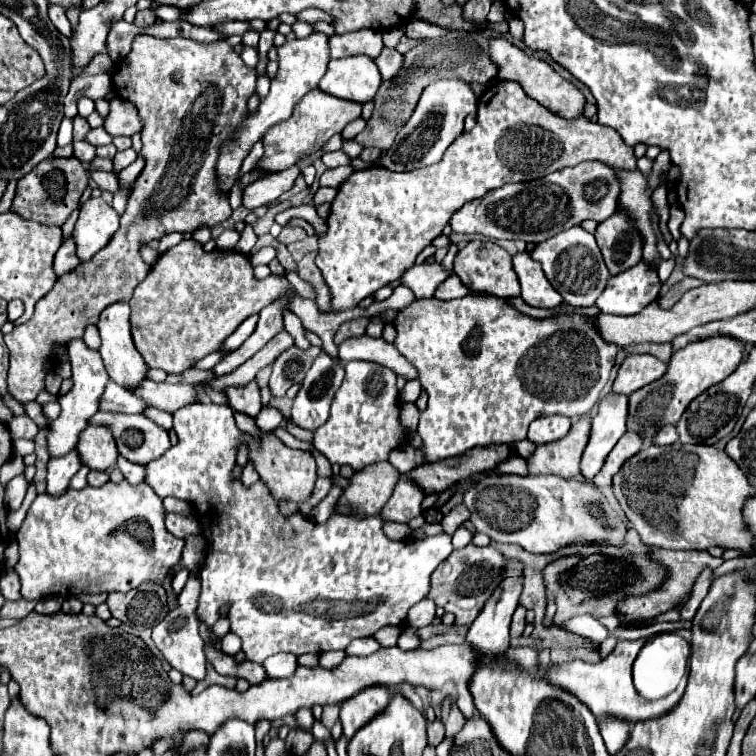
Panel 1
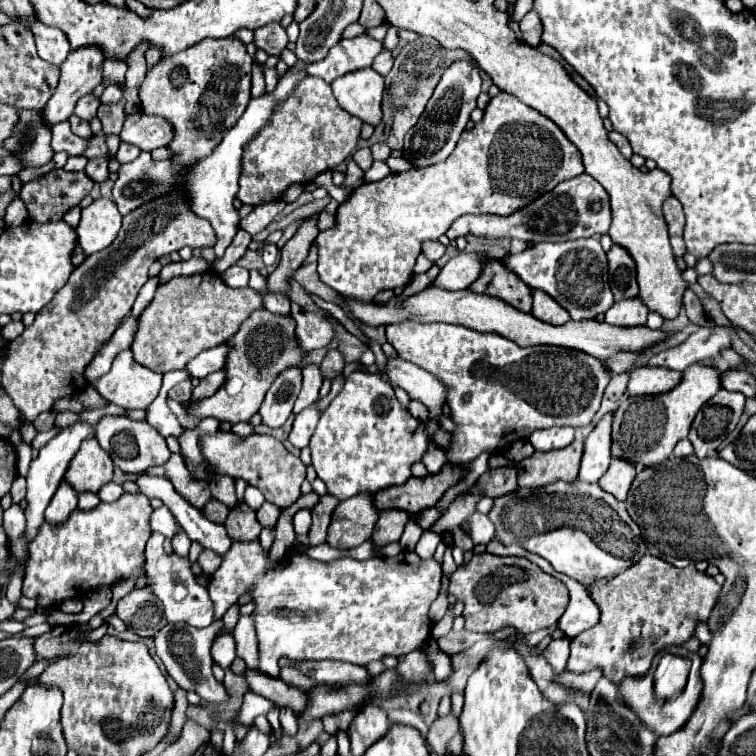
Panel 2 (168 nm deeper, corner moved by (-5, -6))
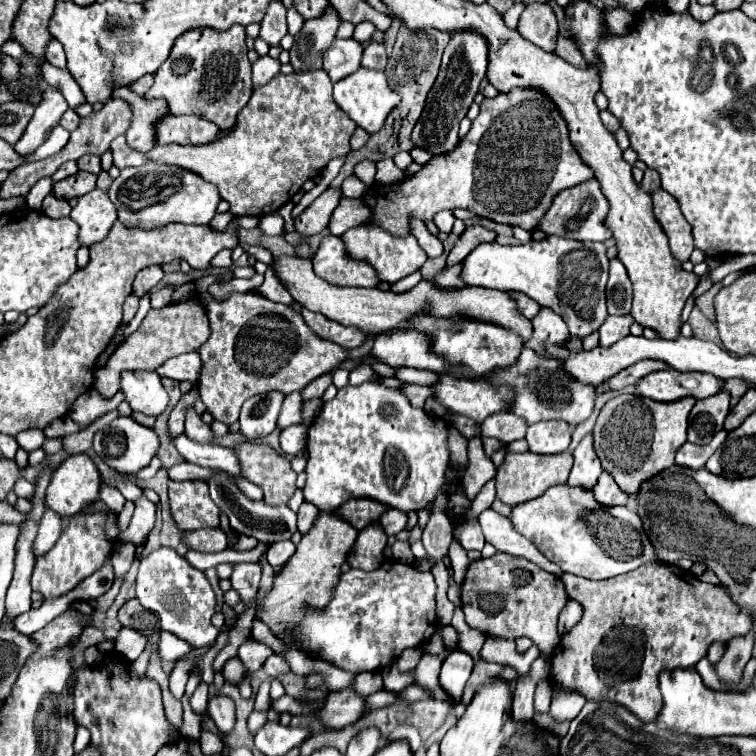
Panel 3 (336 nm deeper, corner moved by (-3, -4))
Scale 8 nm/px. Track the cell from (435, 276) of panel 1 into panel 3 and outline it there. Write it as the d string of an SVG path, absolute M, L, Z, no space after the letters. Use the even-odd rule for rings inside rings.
M550 235L542 241L530 241L526 245L498 245L498 243L482 243L478 245L464 261L462 261L462 271L460 279L466 285L478 285L478 287L490 287L490 289L500 289L500 291L522 291L528 297L532 297L536 303L542 307L550 307L560 317L564 317L570 335L586 337L592 331L596 331L604 319L606 319L606 281L608 281L608 257L606 257L606 247L602 243L592 243L592 241L574 241L574 239L564 239Z

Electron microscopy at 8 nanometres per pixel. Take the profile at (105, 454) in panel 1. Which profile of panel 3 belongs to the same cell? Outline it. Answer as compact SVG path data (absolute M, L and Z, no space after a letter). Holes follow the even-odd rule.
M86 453L66 457L52 477L52 485L46 493L46 507L56 509L62 517L80 513L84 505L98 499L100 471Z

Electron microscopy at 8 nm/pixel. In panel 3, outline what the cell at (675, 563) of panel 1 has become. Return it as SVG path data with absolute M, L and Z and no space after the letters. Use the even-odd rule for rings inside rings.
M656 559L630 573L604 581L590 581L568 573L562 575L562 581L566 585L568 597L582 603L584 617L562 637L560 645L554 649L550 657L550 677L564 689L578 689L586 699L616 701L632 709L640 721L654 721L656 713L660 711L658 673L662 669L696 665L706 655L710 643L728 643L732 637L744 635L750 629L748 611L736 607L720 585L702 583L696 575L690 577L690 573L686 575L680 567L664 565Z

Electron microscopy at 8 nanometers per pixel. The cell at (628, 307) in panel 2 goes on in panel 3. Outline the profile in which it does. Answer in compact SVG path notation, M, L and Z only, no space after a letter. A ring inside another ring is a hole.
M608 315L604 325L598 329L600 331L600 345L610 347L618 339L630 335L630 325L634 323L632 315Z

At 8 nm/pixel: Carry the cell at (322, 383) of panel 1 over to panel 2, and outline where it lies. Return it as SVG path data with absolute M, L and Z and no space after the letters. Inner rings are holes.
M316 405L304 409L300 415L296 415L294 419L294 425L292 425L292 431L288 435L288 441L298 447L298 449L304 449L310 441L310 437L314 435L314 429L316 429L316 423L320 419L320 411Z

